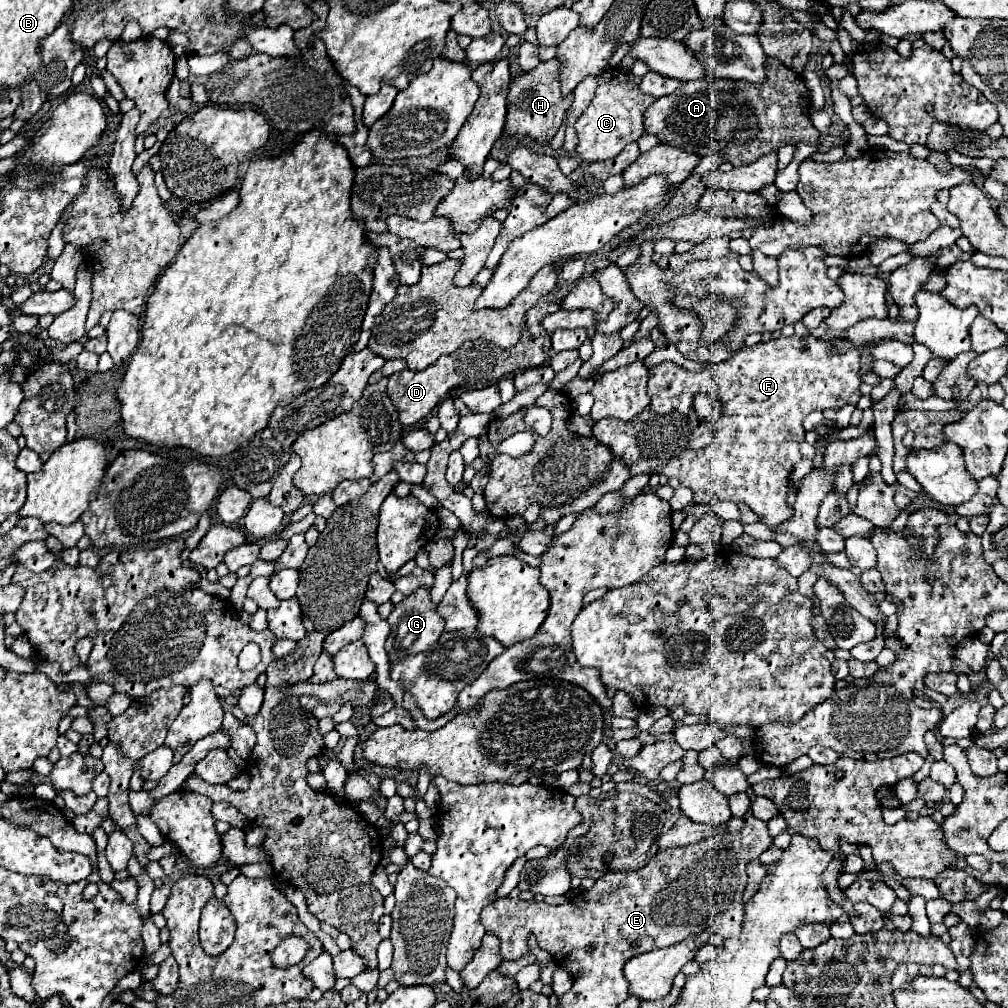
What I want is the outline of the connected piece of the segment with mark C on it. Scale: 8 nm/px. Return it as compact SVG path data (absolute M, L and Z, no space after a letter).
M610 68L600 76L598 90L590 106L582 112L582 116L574 124L574 130L578 136L574 154L580 160L594 164L594 162L614 158L624 150L626 144L636 142L642 136L644 112L656 98L642 94L638 90L638 84L640 84L640 78L636 78L632 72L622 70L622 68Z

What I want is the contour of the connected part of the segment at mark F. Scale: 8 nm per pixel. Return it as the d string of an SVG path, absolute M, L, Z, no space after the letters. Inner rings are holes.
M790 336L790 338L772 338L768 342L760 342L752 348L742 348L734 358L726 360L726 362L720 362L716 366L710 366L710 368L704 368L704 370L698 370L698 372L690 372L674 362L662 362L654 368L650 368L650 378L648 378L648 398L650 398L650 406L644 408L636 418L624 422L624 420L598 420L594 426L592 426L592 432L594 436L598 438L600 444L608 446L612 450L612 454L616 458L624 458L624 462L628 462L628 470L632 470L632 476L638 476L638 474L664 474L668 478L678 478L682 482L682 486L688 486L692 492L694 492L694 502L704 502L704 504L718 504L718 502L724 502L724 500L730 500L730 502L744 502L750 506L752 512L756 512L764 524L768 524L768 528L776 528L778 524L782 524L784 520L788 520L792 516L792 510L786 506L786 494L788 494L788 484L790 484L790 474L794 470L794 466L802 460L802 454L800 454L800 442L804 440L804 434L806 430L802 428L802 422L804 418L814 412L814 410L840 410L844 404L856 404L858 398L860 398L860 392L858 392L858 386L860 386L860 352L858 348L854 346L852 348L852 342L844 342L844 338L834 338L834 340L820 340L820 338L814 338L814 336L806 336L806 338L798 338L798 336ZM700 392L706 392L706 394L712 394L712 396L718 396L722 400L722 404L728 404L728 414L720 418L720 422L708 422L704 418L698 416L698 412L694 410L692 406L692 398Z

